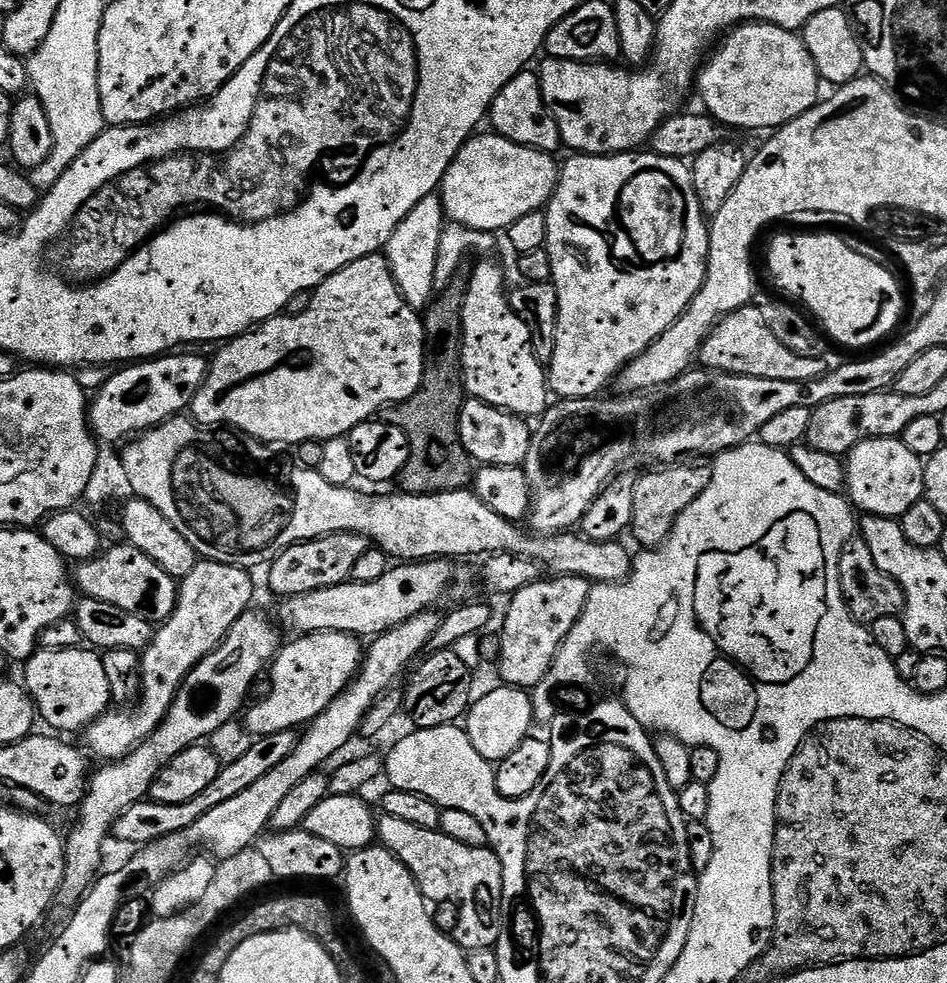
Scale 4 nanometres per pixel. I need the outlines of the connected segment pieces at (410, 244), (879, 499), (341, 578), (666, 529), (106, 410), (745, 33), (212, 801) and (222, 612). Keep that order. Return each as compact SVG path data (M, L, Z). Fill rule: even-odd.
M439 195L427 196L418 202L418 206L414 206L414 210L410 210L410 214L406 214L406 218L402 218L402 222L398 222L394 234L390 234L388 243L382 249L390 262L394 282L411 308L427 309L434 299L434 268L445 225L444 203L440 201Z
M883 436L877 440L864 440L858 446L854 446L846 457L847 499L859 511L861 508L861 513L869 516L902 517L906 510L910 510L910 506L914 506L914 502L924 499L924 465L925 461L921 457L906 450L903 439Z
M331 532L329 536L320 536L317 540L302 540L299 544L291 546L272 561L268 572L268 584L277 592L277 597L287 598L298 594L310 594L314 590L326 590L330 586L338 586L345 583L351 577L354 565L362 554L366 554L370 542L364 536L359 536L353 532Z
M700 462L674 464L661 467L659 470L648 470L641 480L632 485L632 526L630 536L633 536L644 550L655 550L666 543L668 535L674 530L674 522L710 486L711 467Z
M165 354L143 362L132 362L113 371L116 373L101 386L100 393L96 400L94 396L88 409L88 423L97 441L119 445L191 409L192 399L208 376L209 361L200 356L176 355L180 354Z
M741 24L739 28L733 28L723 37L715 52L699 71L698 92L700 88L700 96L708 107L705 108L707 115L721 125L775 130L806 114L821 99L820 71L814 66L814 58L810 58L810 50L806 50L803 35L773 24Z
M295 731L279 732L257 739L243 758L238 758L238 762L233 764L223 765L220 773L214 778L214 782L211 782L210 786L206 787L206 790L203 790L197 797L190 798L188 802L164 805L149 798L139 800L118 818L114 829L115 839L117 836L118 839L125 840L128 844L136 844L132 846L143 846L154 843L158 838L166 838L166 834L178 834L182 830L194 826L194 822L198 822L198 818L202 818L202 814L206 814L206 810L214 810L214 806L227 802L229 798L235 798L237 794L242 794L242 790L246 790L246 786L254 786L254 782L258 782L258 778L270 774L270 770L274 770L278 766L278 762L282 762L282 758L286 758L286 754L290 754L294 750L297 739Z
M201 559L188 577L179 581L174 614L155 629L152 640L142 653L141 692L134 704L136 712L109 710L82 733L83 747L93 757L101 756L104 762L119 760L159 728L182 682L194 666L215 650L226 638L230 626L234 626L234 622L253 607L252 576L247 568Z

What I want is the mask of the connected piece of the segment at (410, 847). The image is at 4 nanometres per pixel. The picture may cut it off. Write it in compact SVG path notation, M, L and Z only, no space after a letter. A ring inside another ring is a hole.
M381 815L377 819L376 834L379 843L387 848L388 851L393 852L408 867L410 874L416 879L416 884L419 886L420 892L424 895L425 900L431 902L433 905L449 904L450 907L456 908L456 925L450 928L451 938L456 944L460 945L461 948L467 950L469 953L480 949L495 949L498 938L502 934L506 923L506 905L504 903L504 867L500 865L500 859L496 857L496 853L492 851L491 847L475 848L474 846L462 846L462 842L454 842L454 838L450 838L445 832L439 830L422 830L422 826L413 826L410 822L402 822L402 818L390 818L386 815Z

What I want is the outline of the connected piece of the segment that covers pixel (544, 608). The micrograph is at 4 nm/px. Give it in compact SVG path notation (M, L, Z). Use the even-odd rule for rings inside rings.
M553 575L548 579L552 580L535 580L507 601L508 613L504 616L498 670L504 679L501 681L513 688L532 690L535 684L549 679L554 658L578 622L592 589L589 580L581 576Z

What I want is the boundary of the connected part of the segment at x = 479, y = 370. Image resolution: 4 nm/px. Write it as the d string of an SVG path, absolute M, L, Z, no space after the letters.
M484 258L480 265L468 276L468 293L464 296L464 390L471 399L481 400L504 412L512 412L525 418L539 418L550 407L550 385L545 365L536 357L532 347L532 335L522 322L522 318L510 306L506 288L504 292L504 272L492 258Z

